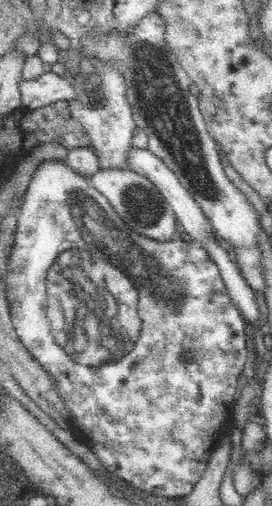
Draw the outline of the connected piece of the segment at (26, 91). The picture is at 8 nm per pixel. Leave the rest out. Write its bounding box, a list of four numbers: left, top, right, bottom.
[20,71,79,109]

